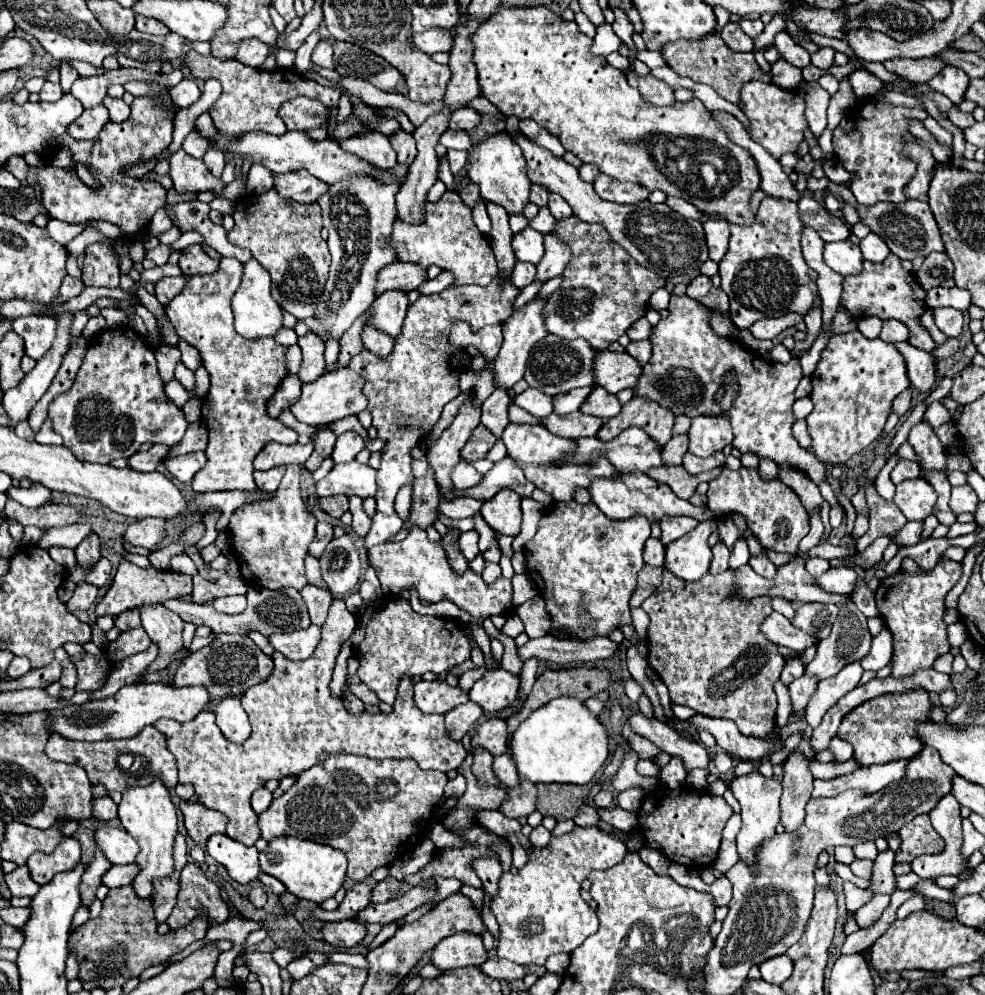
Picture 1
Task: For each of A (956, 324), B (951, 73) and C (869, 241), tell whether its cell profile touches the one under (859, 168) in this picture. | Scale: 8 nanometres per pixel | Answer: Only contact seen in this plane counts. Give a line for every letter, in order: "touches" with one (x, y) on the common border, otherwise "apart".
A: apart
B: apart
C: apart

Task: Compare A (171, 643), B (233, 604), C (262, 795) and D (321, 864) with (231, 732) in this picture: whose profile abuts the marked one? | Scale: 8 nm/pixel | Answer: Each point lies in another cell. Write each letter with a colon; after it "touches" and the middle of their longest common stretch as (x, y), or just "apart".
A: apart
B: apart
C: apart
D: apart

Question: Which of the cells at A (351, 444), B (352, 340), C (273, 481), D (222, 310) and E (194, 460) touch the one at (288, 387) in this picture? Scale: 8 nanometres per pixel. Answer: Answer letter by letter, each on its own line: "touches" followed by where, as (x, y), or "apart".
A: apart
B: apart
C: apart
D: touches (270, 398)
E: apart

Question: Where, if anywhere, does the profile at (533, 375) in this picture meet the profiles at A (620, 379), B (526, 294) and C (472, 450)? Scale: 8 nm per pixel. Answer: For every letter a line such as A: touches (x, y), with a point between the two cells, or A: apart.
A: touches (592, 368)
B: apart
C: apart

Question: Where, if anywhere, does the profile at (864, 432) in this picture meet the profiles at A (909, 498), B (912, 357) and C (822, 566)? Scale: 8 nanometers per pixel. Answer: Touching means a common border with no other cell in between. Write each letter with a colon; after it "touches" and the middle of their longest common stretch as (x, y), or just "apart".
A: apart
B: touches (904, 363)
C: apart

